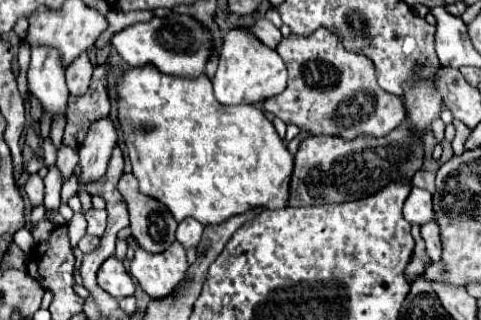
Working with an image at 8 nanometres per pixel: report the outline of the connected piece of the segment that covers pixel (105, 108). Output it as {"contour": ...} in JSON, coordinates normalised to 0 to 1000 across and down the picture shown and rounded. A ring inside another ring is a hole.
{"contour":[[[218,203],[198,209],[185,284],[168,303],[143,303],[131,453],[160,466],[177,441],[185,391],[193,378],[227,359],[227,309],[222,309],[222,284],[218,284],[218,228],[222,228]]]}

